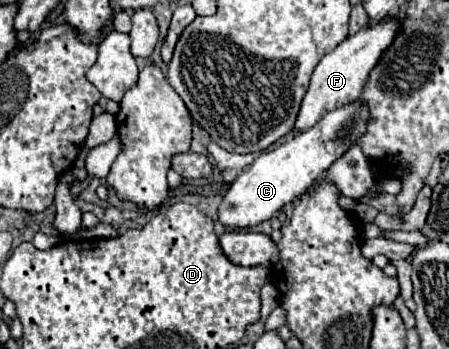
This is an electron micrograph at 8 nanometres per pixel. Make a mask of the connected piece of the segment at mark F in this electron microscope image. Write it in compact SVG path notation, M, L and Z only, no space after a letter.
M388 18L388 22L376 22L364 26L354 36L348 36L344 42L340 42L330 54L326 54L310 78L310 88L302 100L302 108L296 118L296 128L308 130L328 110L358 100L360 94L364 92L364 82L368 82L368 74L372 72L372 66L376 66L376 62L380 62L380 54L384 54L384 50L392 46L392 38L396 38L396 18Z

